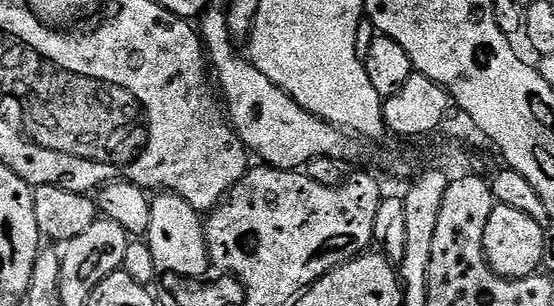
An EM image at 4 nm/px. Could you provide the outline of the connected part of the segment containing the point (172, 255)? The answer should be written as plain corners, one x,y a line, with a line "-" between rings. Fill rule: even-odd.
160,193
152,199
146,242
150,254
154,256
157,272
175,273
181,277
204,277
210,271
201,212
194,210
182,197

